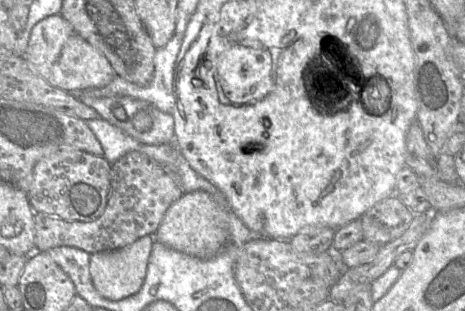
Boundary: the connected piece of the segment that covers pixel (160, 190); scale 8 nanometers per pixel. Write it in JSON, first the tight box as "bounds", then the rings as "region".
{"bounds":[34,152,182,253],"region":[[[128,152],[111,165],[111,183],[104,212],[92,222],[68,221],[37,212],[34,214],[35,250],[69,246],[93,253],[119,250],[144,236],[153,236],[170,206],[182,197],[182,188],[174,176],[144,153]]]}

